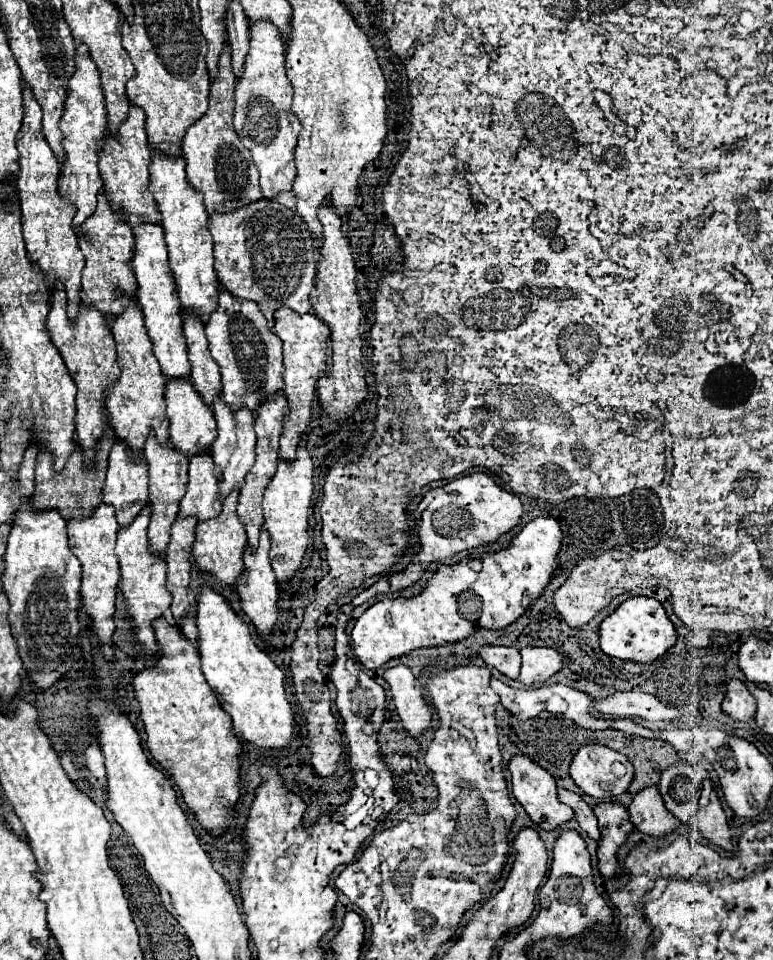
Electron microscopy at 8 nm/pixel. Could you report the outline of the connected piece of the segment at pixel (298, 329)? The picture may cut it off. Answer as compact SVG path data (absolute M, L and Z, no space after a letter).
M283 305L275 311L273 331L283 341L283 355L285 355L283 379L285 379L285 395L289 401L289 415L287 415L287 421L283 423L279 457L291 459L295 457L299 437L307 433L307 427L311 423L311 403L313 403L313 391L317 387L317 377L323 373L323 365L327 365L327 357L331 357L329 325L313 313L299 315L287 305Z

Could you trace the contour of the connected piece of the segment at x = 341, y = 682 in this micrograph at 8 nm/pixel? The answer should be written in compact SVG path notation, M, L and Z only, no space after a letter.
M349 660L347 663L333 663L331 667L331 681L337 687L337 699L335 699L335 707L337 713L343 719L343 731L347 737L347 745L349 745L349 763L357 772L363 772L364 779L371 791L367 801L358 809L349 805L349 811L361 812L361 816L357 821L364 820L371 810L375 807L381 807L381 811L385 811L385 815L391 811L391 807L399 801L399 797L395 795L393 789L393 781L391 781L391 771L387 769L387 765L383 765L383 761L379 759L379 749L377 749L377 731L379 725L385 719L385 691L379 683L375 683L371 677L365 679L365 671L363 671L360 663L356 660Z

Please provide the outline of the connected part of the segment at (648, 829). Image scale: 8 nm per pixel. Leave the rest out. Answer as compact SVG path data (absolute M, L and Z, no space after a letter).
M657 787L641 789L633 797L627 811L629 811L631 823L639 831L643 831L647 835L653 835L653 837L663 837L665 833L673 831L679 825L675 815L669 813L667 807L663 805L663 799L661 799Z

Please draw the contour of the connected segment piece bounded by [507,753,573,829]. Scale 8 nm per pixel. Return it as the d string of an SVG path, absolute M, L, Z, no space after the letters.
M521 753L513 755L507 767L511 771L513 797L525 807L525 811L529 813L529 817L535 823L539 823L543 829L555 829L555 827L559 827L561 823L565 823L565 821L569 821L573 817L573 809L563 805L563 803L559 803L555 779L553 779L553 775L547 769L543 769L541 765L537 765L527 755L521 755Z

